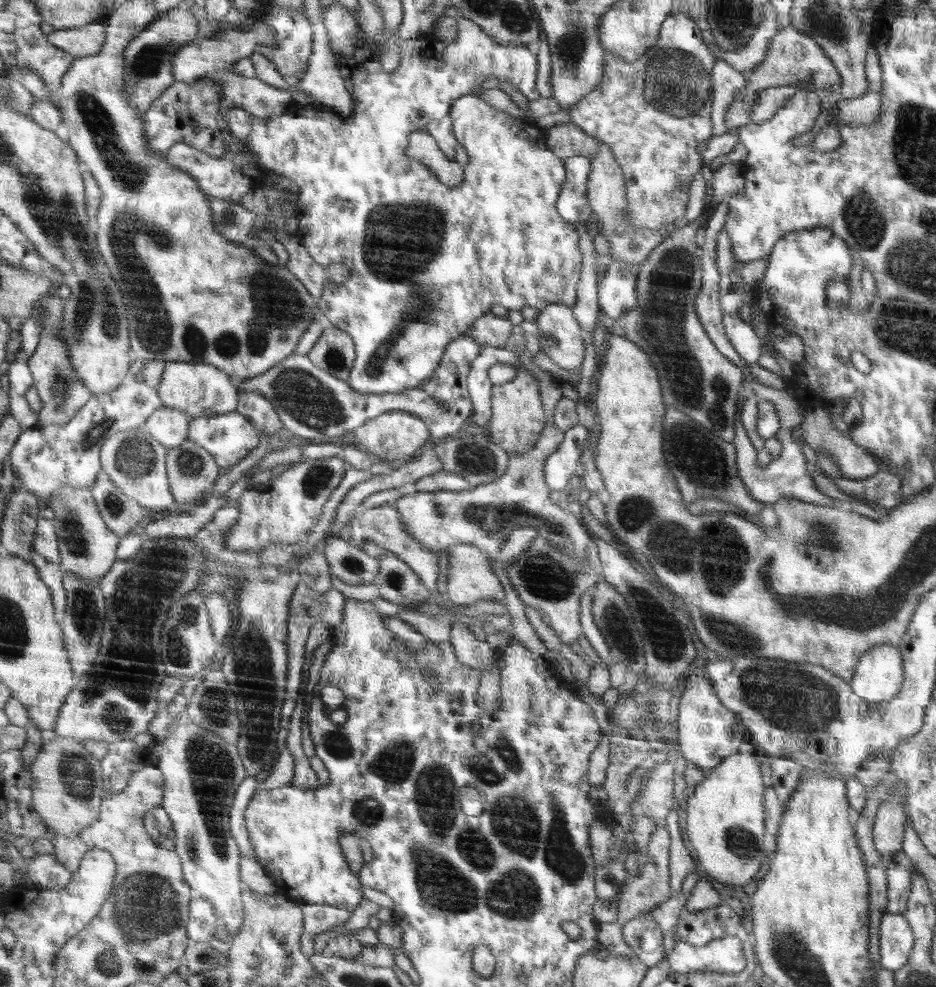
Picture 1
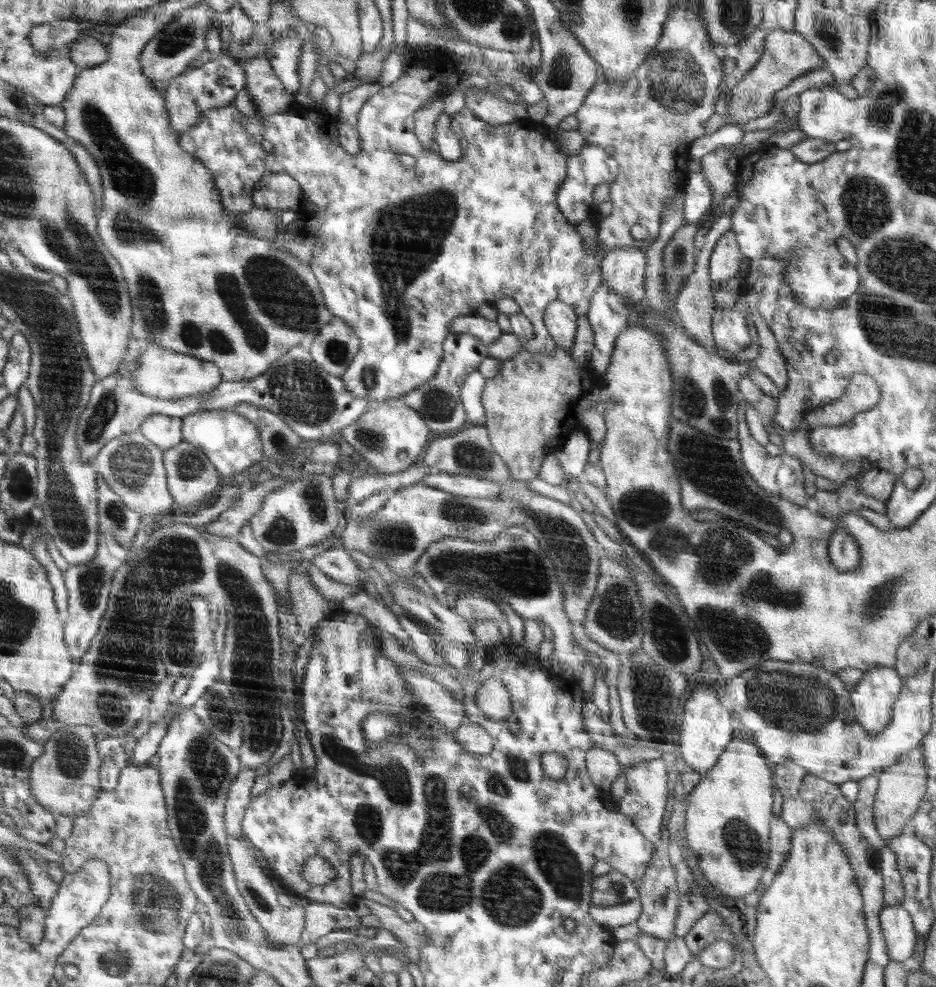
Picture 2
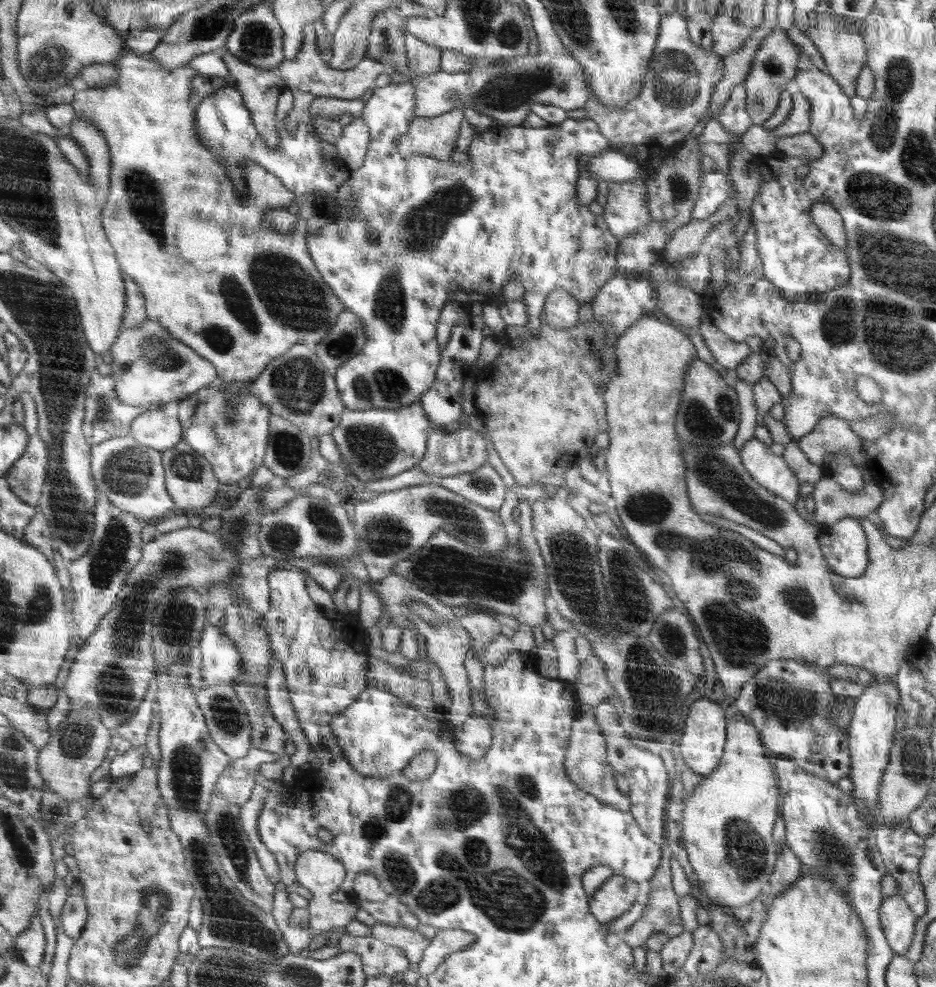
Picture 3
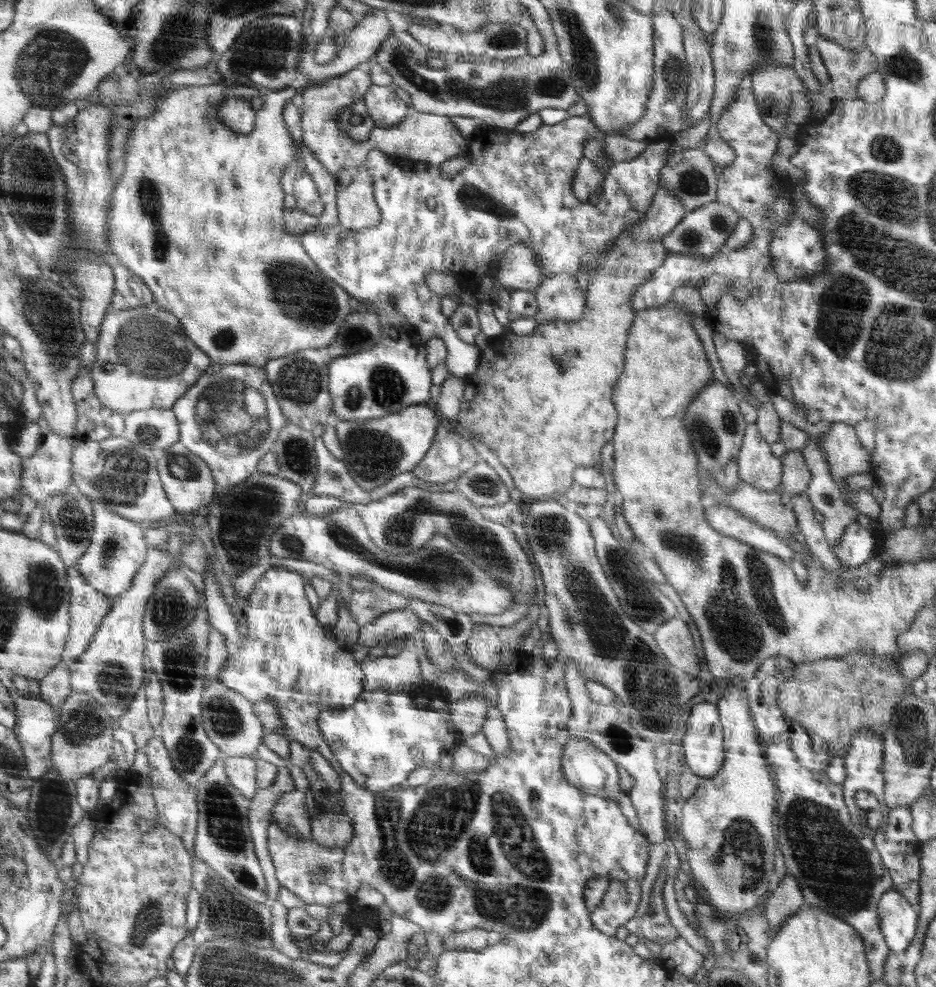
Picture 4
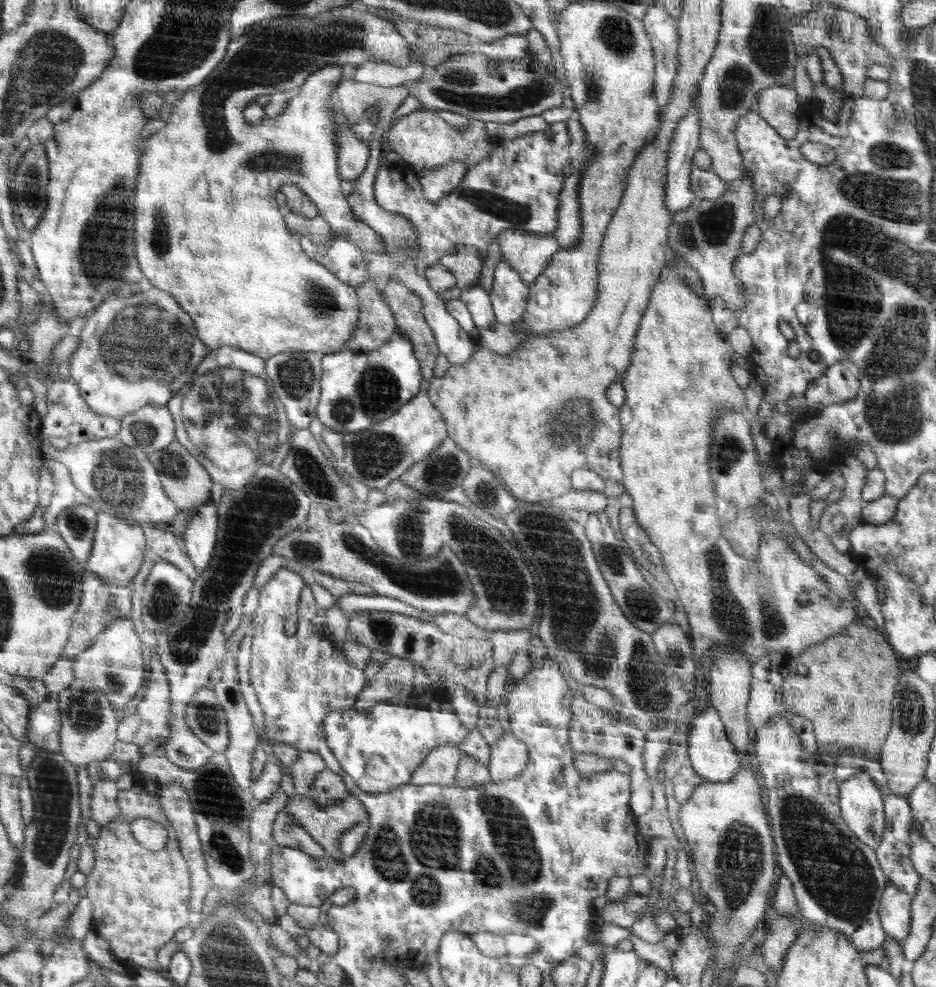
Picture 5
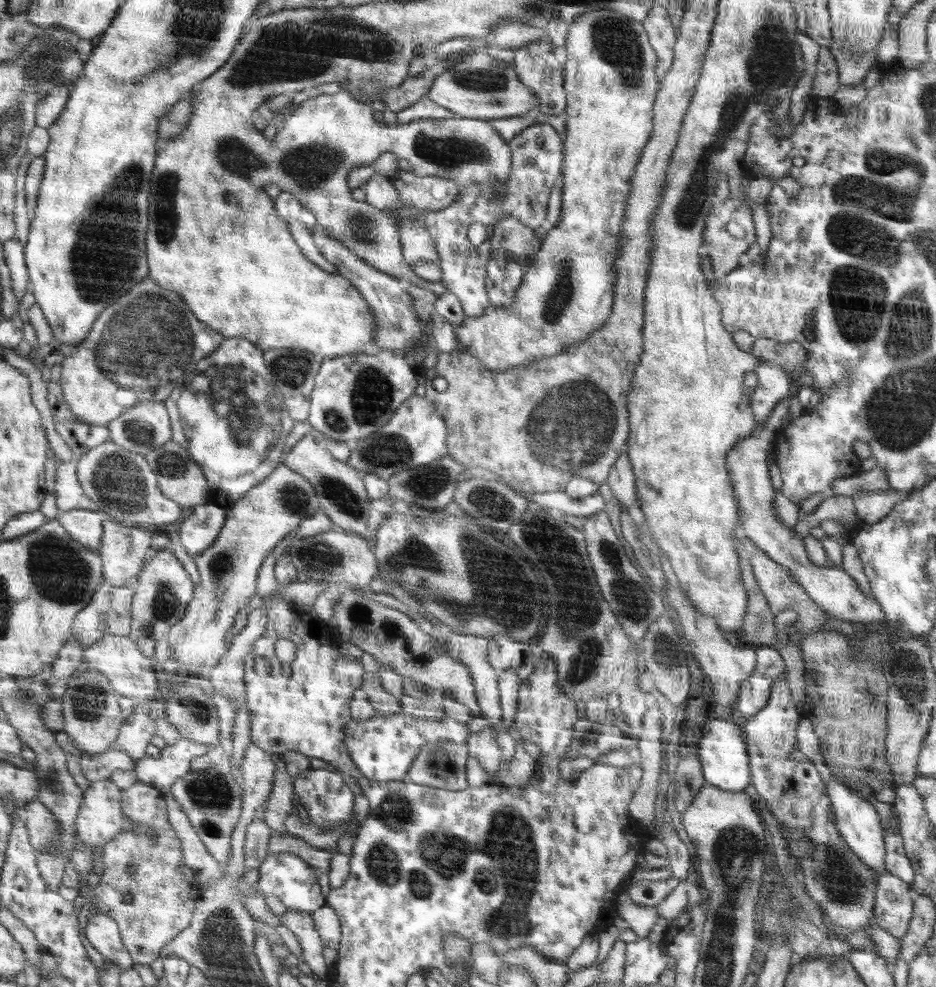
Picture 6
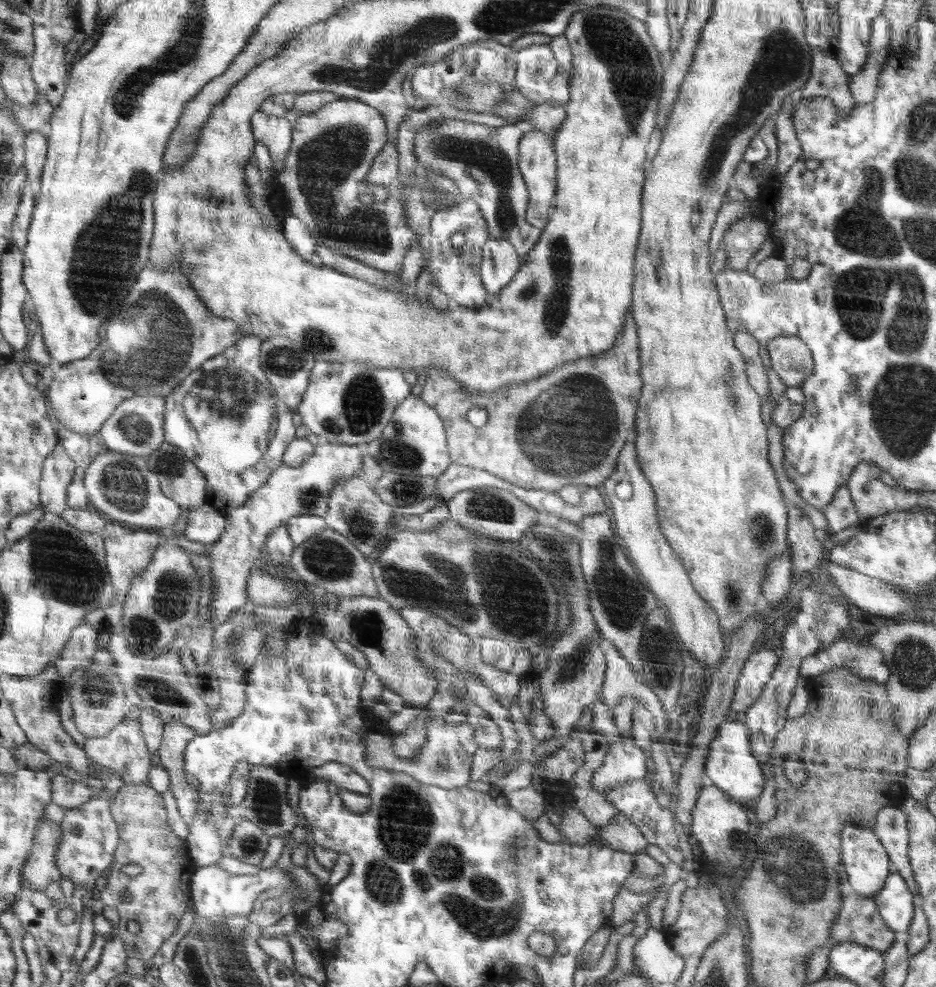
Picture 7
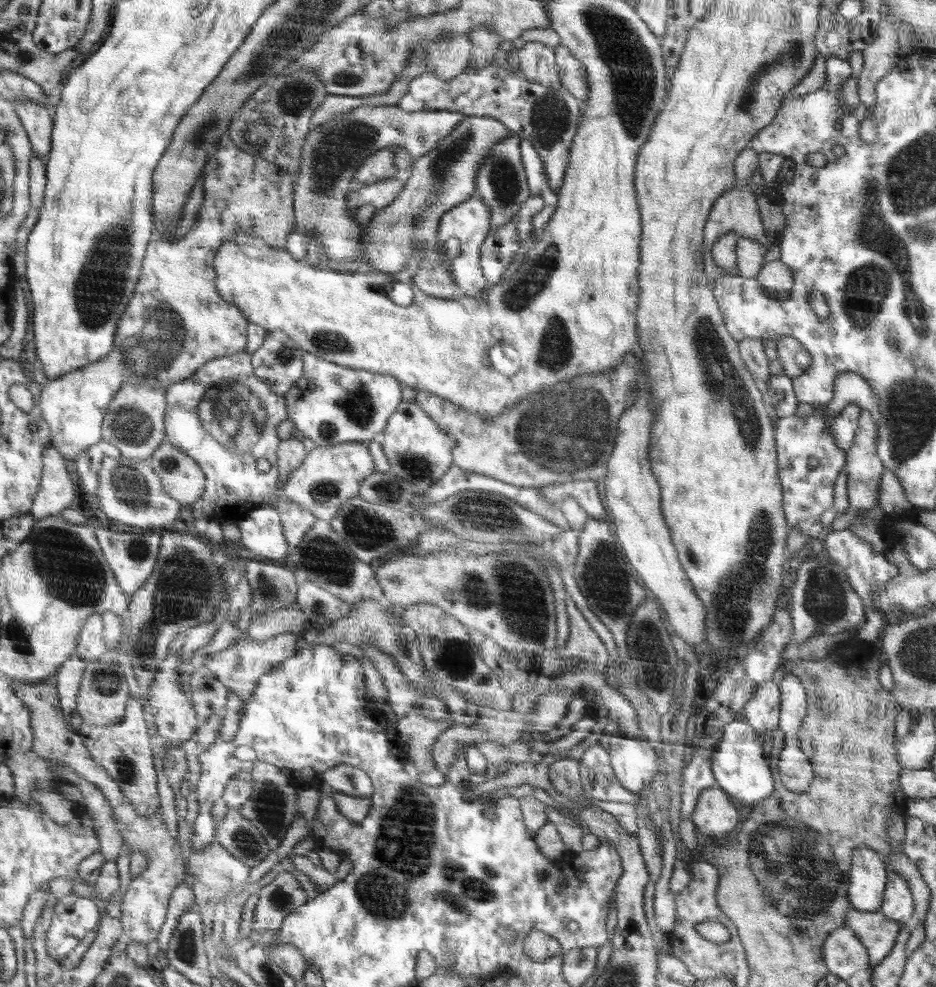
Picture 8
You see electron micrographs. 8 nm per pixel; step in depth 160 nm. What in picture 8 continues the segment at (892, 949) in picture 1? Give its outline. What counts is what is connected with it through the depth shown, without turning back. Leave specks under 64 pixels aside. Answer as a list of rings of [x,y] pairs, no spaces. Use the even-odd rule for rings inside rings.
[[[888,872],[886,890],[879,910],[900,927],[914,917],[914,900],[907,882],[898,874]]]

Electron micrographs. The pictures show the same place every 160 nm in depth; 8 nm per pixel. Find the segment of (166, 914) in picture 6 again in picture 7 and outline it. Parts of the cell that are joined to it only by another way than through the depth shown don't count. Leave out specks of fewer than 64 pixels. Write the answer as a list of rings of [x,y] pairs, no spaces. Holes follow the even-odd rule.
[[[150,785],[122,786],[115,795],[111,812],[118,822],[119,844],[98,904],[116,908],[119,914],[119,937],[124,943],[127,956],[146,962],[146,958],[152,958],[158,952],[158,946],[164,944],[164,940],[176,930],[180,916],[186,912],[191,888],[188,880],[196,872],[197,866],[188,856],[189,846],[186,846],[184,839],[174,835],[168,825],[162,794]],[[132,863],[142,866],[142,872],[137,876],[128,876],[122,872],[126,864]],[[124,892],[132,896],[130,902],[122,900]],[[130,920],[140,924],[138,934],[128,931]]]

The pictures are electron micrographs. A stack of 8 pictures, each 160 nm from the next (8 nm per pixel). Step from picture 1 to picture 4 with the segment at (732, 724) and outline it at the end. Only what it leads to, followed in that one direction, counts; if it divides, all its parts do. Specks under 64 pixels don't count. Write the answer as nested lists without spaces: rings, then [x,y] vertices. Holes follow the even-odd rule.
[[[702,702],[691,709],[682,739],[687,769],[698,777],[714,777],[724,765],[723,728],[717,705]]]

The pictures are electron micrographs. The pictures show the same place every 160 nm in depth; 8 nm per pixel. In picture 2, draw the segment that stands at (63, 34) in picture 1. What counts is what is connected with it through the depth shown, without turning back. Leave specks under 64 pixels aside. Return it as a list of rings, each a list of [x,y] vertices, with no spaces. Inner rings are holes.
[[[90,35],[80,36],[71,47],[68,47],[68,50],[68,55],[78,73],[81,70],[98,66],[108,58],[106,43],[90,37]]]

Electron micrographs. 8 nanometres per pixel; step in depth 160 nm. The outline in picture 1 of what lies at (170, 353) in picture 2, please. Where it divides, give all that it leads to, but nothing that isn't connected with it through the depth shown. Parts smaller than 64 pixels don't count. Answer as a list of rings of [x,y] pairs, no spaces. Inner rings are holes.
[[[166,361],[157,392],[161,405],[186,412],[191,418],[210,418],[234,412],[239,406],[237,382],[212,364]]]

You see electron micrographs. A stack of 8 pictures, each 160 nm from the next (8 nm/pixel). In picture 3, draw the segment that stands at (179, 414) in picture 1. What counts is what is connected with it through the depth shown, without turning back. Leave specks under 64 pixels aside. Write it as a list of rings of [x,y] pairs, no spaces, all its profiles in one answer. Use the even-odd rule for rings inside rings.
[[[153,409],[144,412],[131,424],[130,434],[140,444],[163,452],[183,440],[183,427],[178,417],[167,416],[163,409]]]

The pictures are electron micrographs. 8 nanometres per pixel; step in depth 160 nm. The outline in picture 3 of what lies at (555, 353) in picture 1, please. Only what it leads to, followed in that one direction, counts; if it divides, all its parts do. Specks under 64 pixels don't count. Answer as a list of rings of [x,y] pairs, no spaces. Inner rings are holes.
[[[556,290],[547,297],[542,320],[556,330],[570,330],[580,322],[579,302],[564,290]]]

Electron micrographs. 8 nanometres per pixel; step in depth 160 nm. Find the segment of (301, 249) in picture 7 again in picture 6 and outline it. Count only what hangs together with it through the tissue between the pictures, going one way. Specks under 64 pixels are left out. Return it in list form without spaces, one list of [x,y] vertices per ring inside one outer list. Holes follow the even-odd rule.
[[[282,191],[277,196],[275,203],[280,218],[288,220],[288,228],[291,229],[292,236],[295,237],[300,248],[303,249],[303,256],[308,257],[309,261],[313,261],[326,273],[340,272],[332,262],[322,257],[318,247],[314,245],[313,234],[310,231],[310,226],[313,226],[316,222],[314,213],[302,206],[302,203],[288,192]]]

